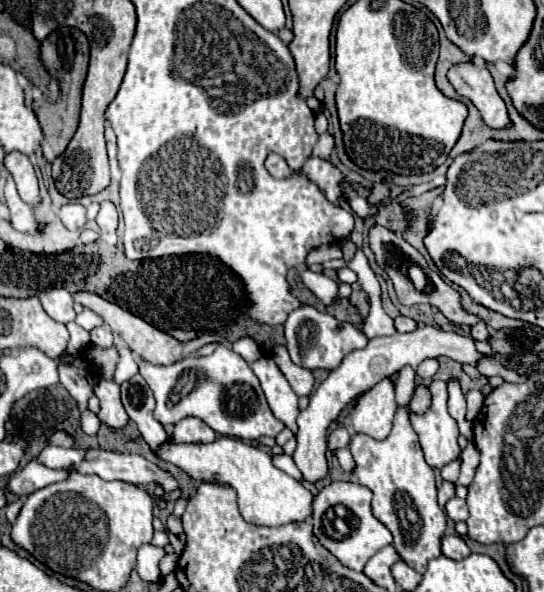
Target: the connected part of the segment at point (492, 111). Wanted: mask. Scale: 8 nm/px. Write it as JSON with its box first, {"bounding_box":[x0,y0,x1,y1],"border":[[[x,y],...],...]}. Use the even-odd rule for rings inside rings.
{"bounding_box":[447,60,509,128],"border":[[[475,60],[459,62],[449,68],[447,78],[459,96],[475,104],[487,126],[491,128],[509,126],[505,104],[499,98],[493,78],[485,66],[477,66]]]}

